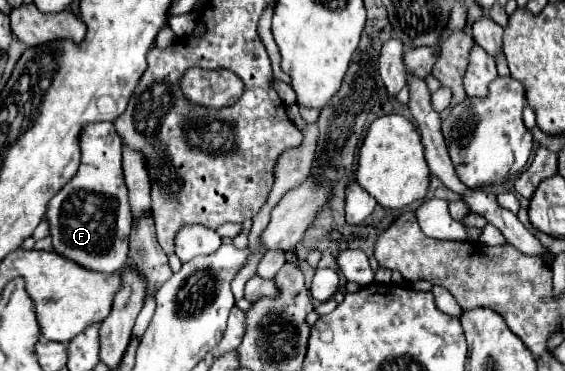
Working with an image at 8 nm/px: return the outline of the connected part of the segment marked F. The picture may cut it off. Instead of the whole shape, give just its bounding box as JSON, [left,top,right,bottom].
[45,123,133,273]

